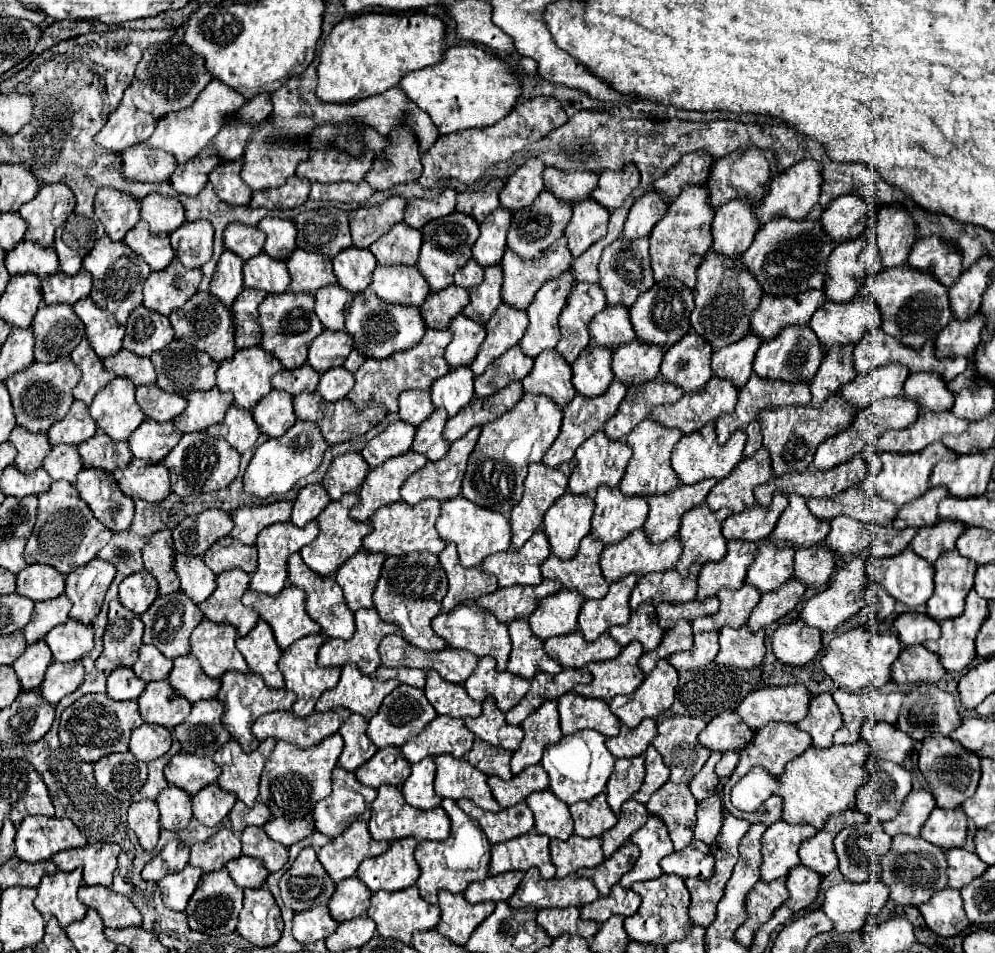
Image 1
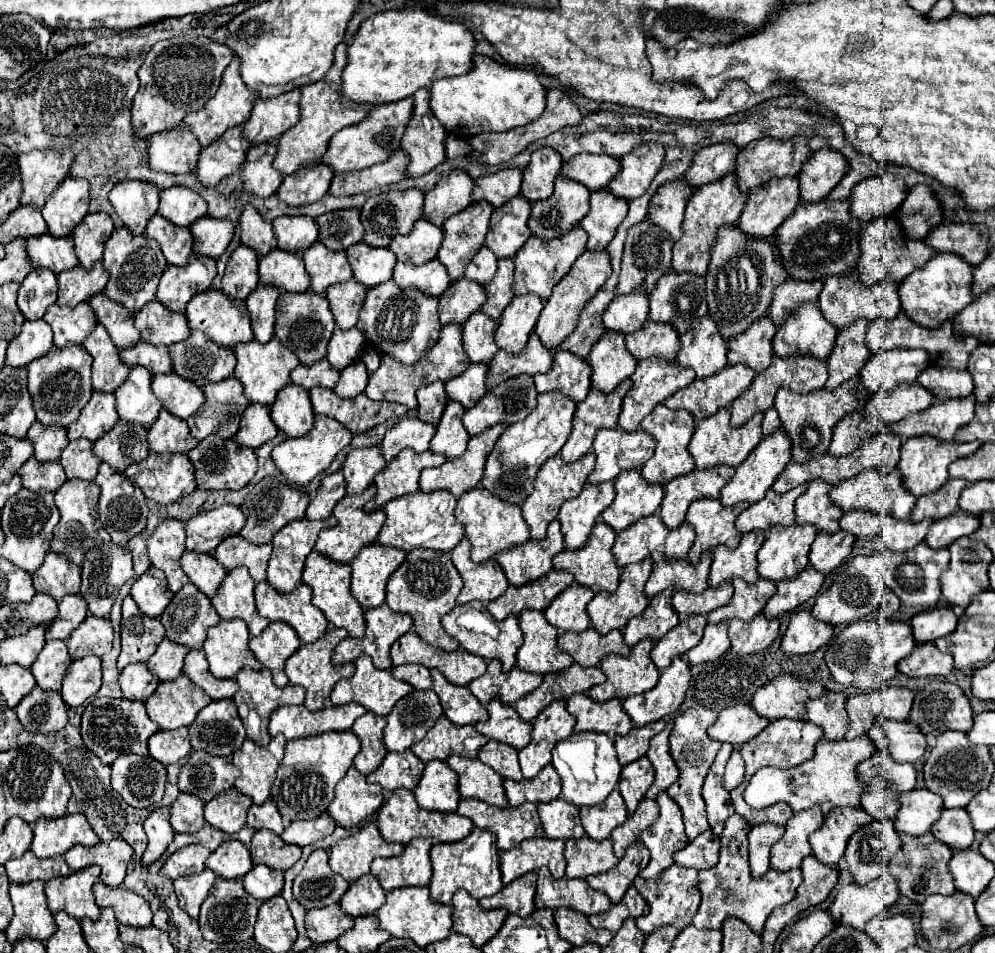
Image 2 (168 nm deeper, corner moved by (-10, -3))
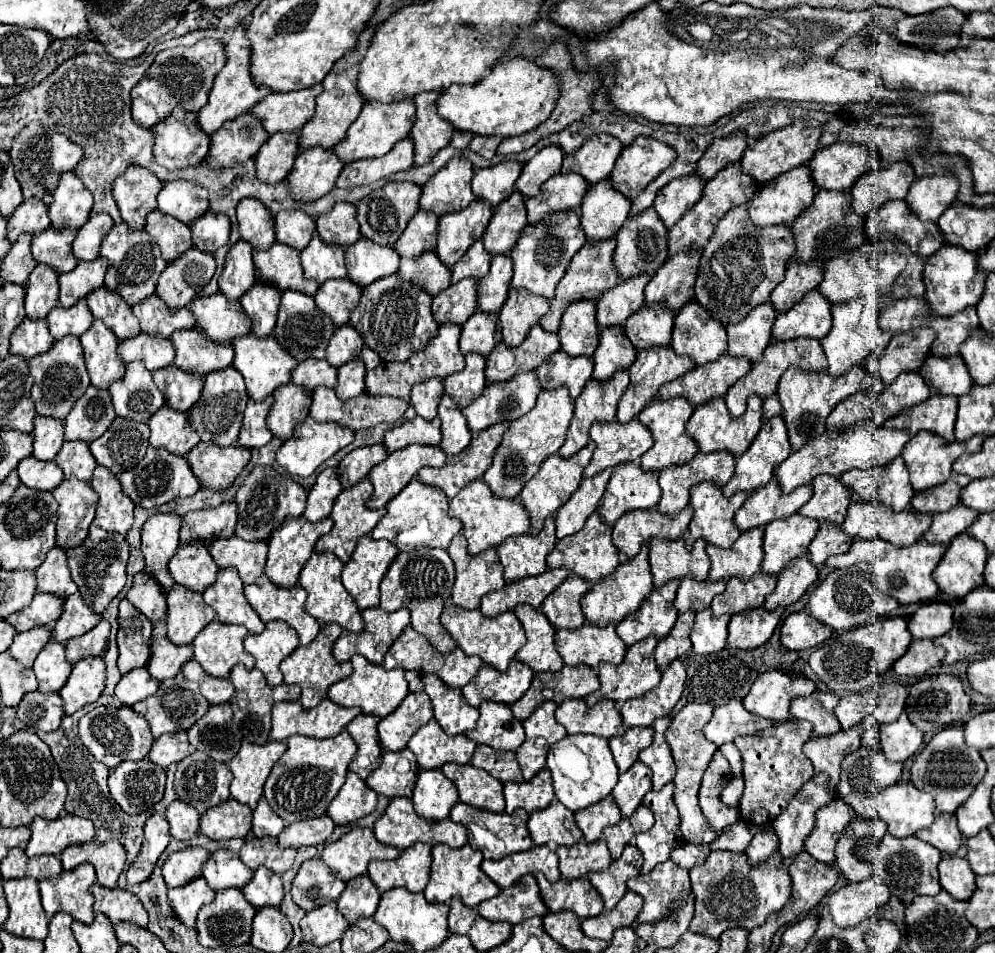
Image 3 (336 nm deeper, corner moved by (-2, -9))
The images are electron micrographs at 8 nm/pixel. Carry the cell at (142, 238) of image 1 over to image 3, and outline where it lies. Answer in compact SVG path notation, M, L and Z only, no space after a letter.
M153 211L147 215L145 231L157 241L161 255L167 263L175 261L187 249L191 249L191 229L171 215L163 215L161 211Z

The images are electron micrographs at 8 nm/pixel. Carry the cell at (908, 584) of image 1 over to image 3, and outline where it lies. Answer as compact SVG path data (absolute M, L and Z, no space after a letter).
M857 539L857 541L853 541L847 555L831 555L827 559L827 565L829 567L843 567L845 561L849 561L849 565L859 562L870 564L871 575L873 575L877 590L881 591L883 595L895 597L899 601L899 605L909 607L909 605L915 605L915 603L931 601L939 595L939 587L933 581L931 573L937 567L937 563L941 561L943 553L945 553L943 545L931 545L925 539L919 539L911 547L903 547L903 549L891 547L889 543L883 543L883 541Z

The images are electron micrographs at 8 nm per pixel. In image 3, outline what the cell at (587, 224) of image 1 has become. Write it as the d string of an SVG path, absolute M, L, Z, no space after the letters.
M605 179L599 185L591 185L581 203L581 227L589 243L615 239L619 227L629 217L631 201L619 195Z

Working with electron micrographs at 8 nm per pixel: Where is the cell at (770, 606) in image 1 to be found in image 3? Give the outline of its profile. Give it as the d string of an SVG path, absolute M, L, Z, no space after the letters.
M807 555L795 559L795 563L789 563L783 573L777 575L777 587L771 595L765 599L765 609L775 611L779 607L793 605L805 591L817 581L817 569L807 559Z

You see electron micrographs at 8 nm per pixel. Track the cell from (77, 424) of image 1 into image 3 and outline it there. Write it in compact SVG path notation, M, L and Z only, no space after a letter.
M89 387L65 419L65 437L69 435L69 441L91 443L109 429L113 419L115 411L109 391Z

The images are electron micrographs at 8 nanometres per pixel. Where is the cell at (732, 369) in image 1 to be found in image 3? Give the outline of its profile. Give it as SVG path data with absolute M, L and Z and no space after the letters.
M763 303L743 319L739 325L727 327L727 353L731 357L745 357L757 363L771 341L771 327L777 313L771 303Z

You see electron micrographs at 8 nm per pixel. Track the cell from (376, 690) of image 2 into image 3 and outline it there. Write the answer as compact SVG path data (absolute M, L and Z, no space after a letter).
M355 655L351 657L351 665L353 665L353 673L349 675L349 679L337 681L335 685L329 687L327 697L331 701L335 701L337 705L343 707L361 707L363 713L367 715L377 715L379 719L387 717L391 711L395 711L399 707L399 703L407 697L407 681L403 677L403 669L393 669L393 671L385 671L381 665L373 665L367 659Z

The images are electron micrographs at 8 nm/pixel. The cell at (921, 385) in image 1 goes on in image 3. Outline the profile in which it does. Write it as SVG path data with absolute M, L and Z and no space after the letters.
M929 355L919 369L919 375L925 379L931 393L937 395L963 397L973 387L971 375L967 375L967 367L963 367L963 359L959 359L959 355L955 355L955 359L939 359Z

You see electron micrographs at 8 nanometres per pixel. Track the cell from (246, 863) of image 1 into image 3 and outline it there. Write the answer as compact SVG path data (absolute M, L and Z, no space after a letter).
M259 867L253 873L253 879L241 891L247 897L247 901L257 909L267 907L267 905L279 907L283 899L281 877L277 873L271 873L267 867Z

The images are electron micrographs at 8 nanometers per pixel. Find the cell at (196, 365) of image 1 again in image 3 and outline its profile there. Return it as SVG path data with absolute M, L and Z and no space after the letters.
M199 329L179 331L171 335L171 341L175 347L173 365L199 377L219 371L233 361L231 345L211 343L211 339L207 339L207 335L203 335Z

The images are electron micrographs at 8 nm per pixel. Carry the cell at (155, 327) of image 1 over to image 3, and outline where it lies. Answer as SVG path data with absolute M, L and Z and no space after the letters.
M151 295L143 303L135 305L133 313L139 319L141 331L147 335L161 335L169 339L173 331L185 331L195 327L195 319L189 307L169 309L157 295Z

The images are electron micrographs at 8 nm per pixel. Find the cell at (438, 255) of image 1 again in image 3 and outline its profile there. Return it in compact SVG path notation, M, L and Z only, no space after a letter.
M475 199L465 209L439 219L439 241L435 253L445 267L453 267L465 251L481 239L491 215L493 207L481 199Z

